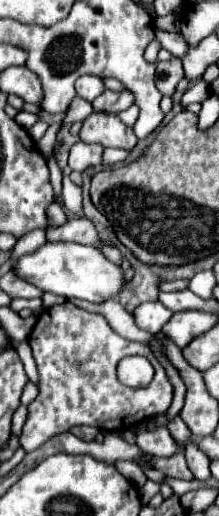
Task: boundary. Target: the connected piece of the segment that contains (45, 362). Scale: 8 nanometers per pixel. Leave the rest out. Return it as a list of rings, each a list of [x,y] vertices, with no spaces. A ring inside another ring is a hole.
[[[66,301],[62,305],[54,305],[50,309],[44,309],[42,315],[38,317],[38,323],[34,325],[34,329],[28,337],[28,343],[34,351],[34,359],[36,359],[38,373],[40,373],[40,385],[38,385],[40,393],[38,393],[36,401],[28,405],[28,419],[26,419],[26,425],[22,429],[22,435],[20,435],[20,447],[26,453],[38,449],[42,443],[46,443],[54,435],[70,431],[70,427],[74,427],[74,425],[94,425],[94,427],[108,431],[108,433],[128,431],[132,425],[136,425],[140,421],[148,419],[152,415],[164,413],[172,403],[174,387],[170,385],[166,371],[162,369],[162,365],[158,363],[158,359],[154,357],[150,347],[144,343],[120,337],[108,325],[106,317],[102,317],[100,313],[84,311],[80,307],[74,307],[70,301]],[[128,355],[142,355],[152,363],[154,379],[150,381],[150,385],[134,389],[134,387],[126,387],[118,381],[116,367],[118,367],[120,359],[124,359]]]

